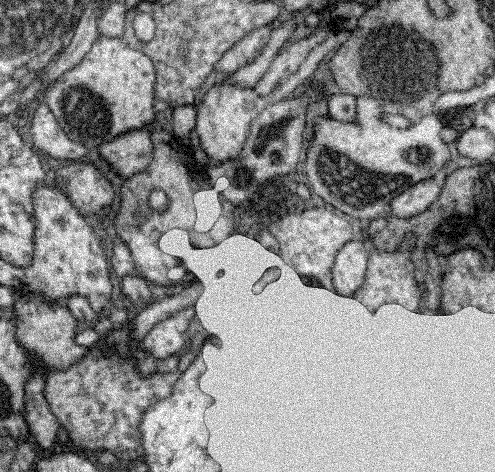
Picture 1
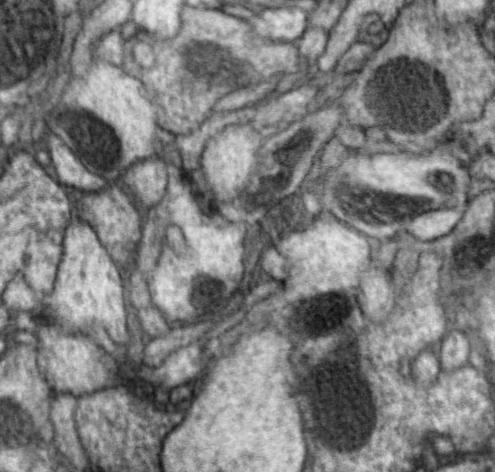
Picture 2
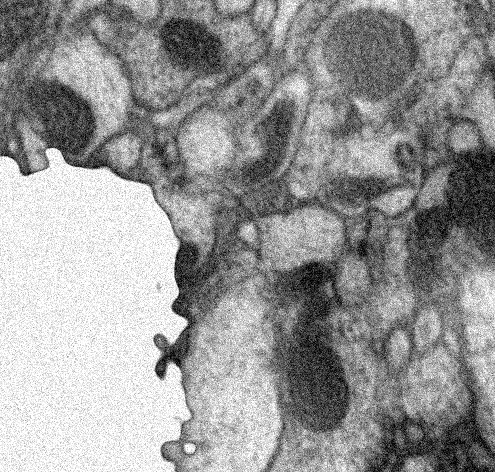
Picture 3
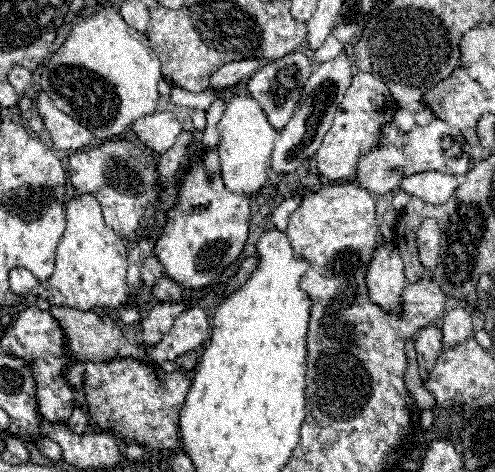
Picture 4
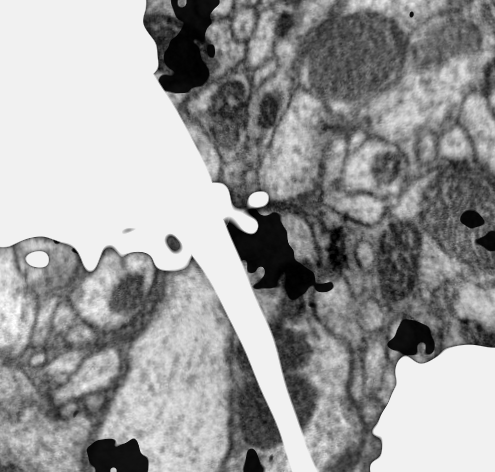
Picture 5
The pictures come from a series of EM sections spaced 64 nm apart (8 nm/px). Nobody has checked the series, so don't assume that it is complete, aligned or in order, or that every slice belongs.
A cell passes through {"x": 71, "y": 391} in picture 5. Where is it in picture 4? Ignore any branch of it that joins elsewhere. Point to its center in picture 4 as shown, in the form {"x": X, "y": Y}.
{"x": 191, "y": 332}

